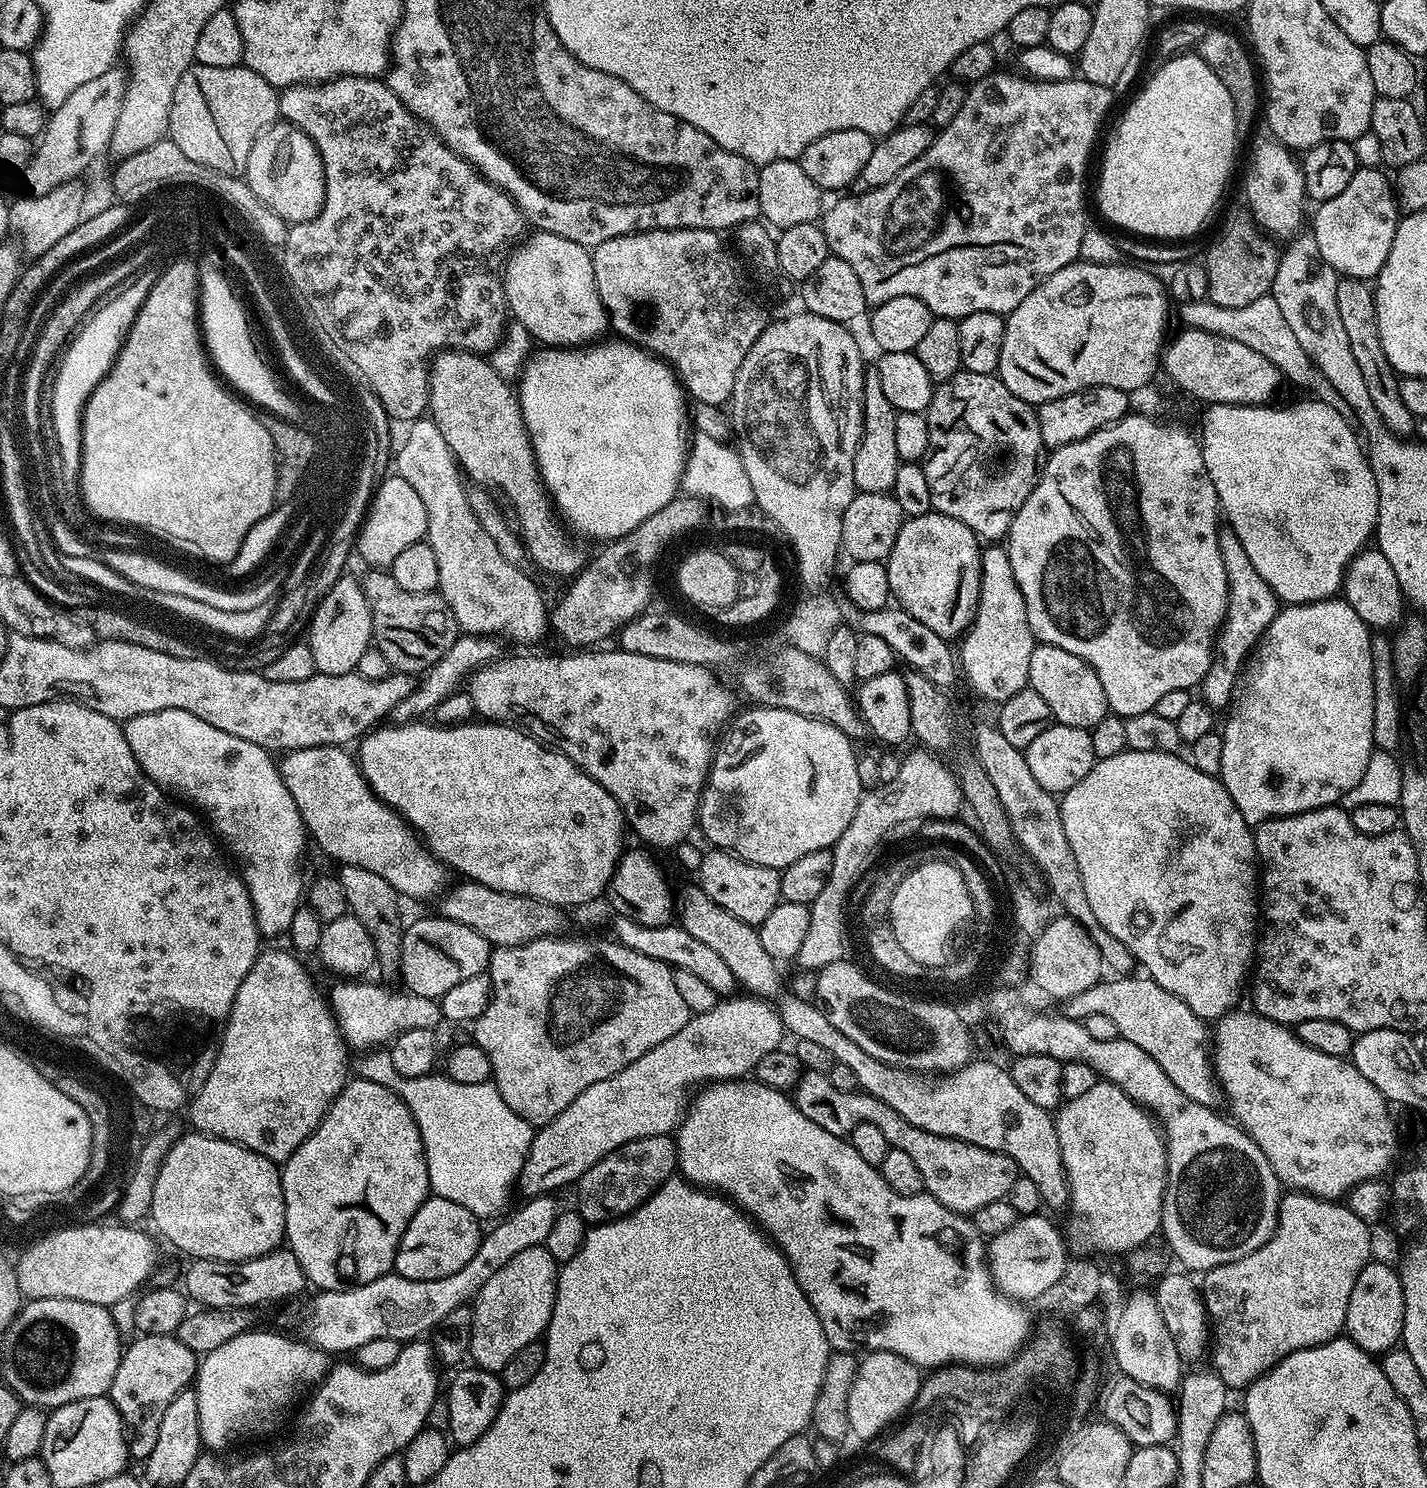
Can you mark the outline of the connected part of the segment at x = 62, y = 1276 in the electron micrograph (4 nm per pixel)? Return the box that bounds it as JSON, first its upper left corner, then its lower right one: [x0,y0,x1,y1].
[14,1222,156,1306]

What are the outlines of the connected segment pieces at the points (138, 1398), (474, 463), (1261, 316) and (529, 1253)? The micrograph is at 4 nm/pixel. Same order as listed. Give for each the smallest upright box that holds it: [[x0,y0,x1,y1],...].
[[106,1334,198,1462],[428,351,586,578],[1178,294,1360,432],[468,1244,558,1373]]

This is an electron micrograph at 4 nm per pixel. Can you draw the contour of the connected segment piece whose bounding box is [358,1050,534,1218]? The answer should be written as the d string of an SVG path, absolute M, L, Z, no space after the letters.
M372 1050L365 1056L368 1057L360 1064L359 1079L391 1088L414 1114L424 1143L429 1189L437 1196L450 1198L450 1202L466 1206L477 1218L483 1217L484 1199L494 1195L500 1184L500 1156L527 1156L533 1125L506 1106L495 1083L462 1086L462 1082L454 1082L446 1074L410 1078L394 1070L387 1051Z

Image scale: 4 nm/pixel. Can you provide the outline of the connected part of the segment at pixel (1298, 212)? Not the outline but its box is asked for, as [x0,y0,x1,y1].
[1244,138,1308,237]

